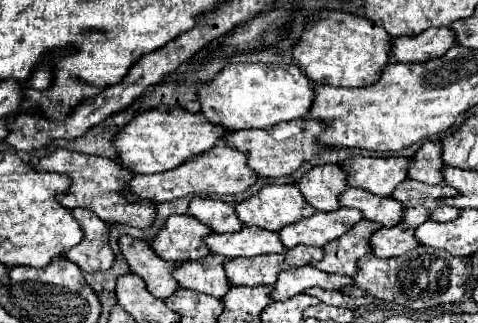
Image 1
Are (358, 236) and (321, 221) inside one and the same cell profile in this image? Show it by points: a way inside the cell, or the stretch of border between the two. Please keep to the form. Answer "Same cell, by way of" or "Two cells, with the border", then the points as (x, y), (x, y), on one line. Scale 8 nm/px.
Two cells, with the border (323, 247), (330, 240), (343, 236), (351, 227), (354, 227), (354, 224), (363, 219)

